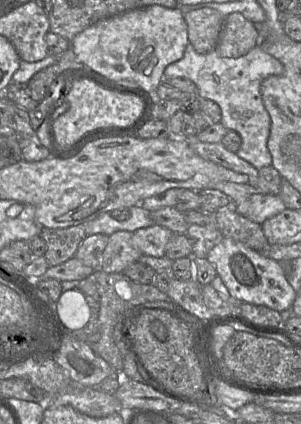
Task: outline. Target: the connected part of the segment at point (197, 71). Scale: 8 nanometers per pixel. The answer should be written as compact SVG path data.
M188 43L183 57L168 65L164 69L163 77L188 79L196 85L197 96L200 99L216 103L221 110L220 123L241 137L241 146L236 155L259 170L272 164L272 157L267 149L271 119L263 104L260 86L267 77L281 75L283 72L283 64L263 51L260 46L255 46L239 58L223 58L215 50L199 54Z

